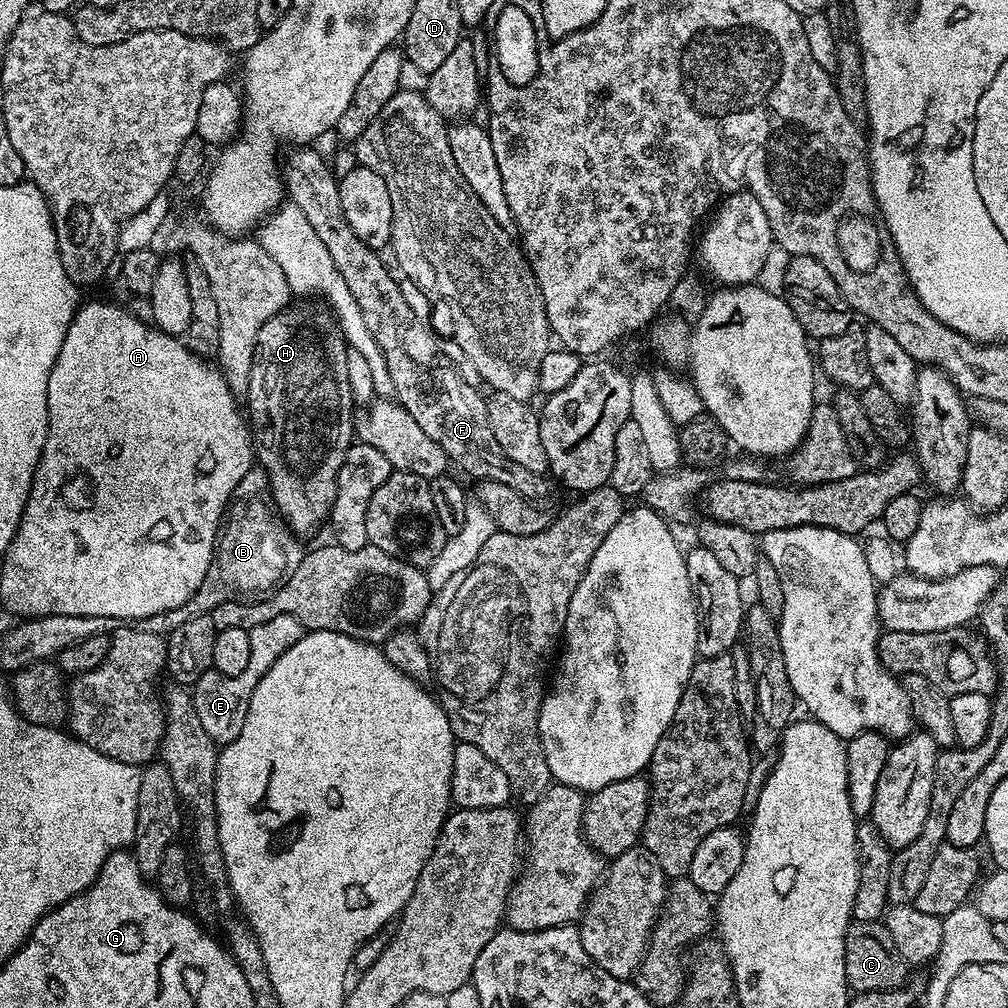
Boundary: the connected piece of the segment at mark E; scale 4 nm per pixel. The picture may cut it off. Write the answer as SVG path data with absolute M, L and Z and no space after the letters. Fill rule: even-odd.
M278 614L270 618L270 622L262 622L262 626L254 626L249 631L250 638L250 662L240 674L234 677L227 676L215 670L210 670L198 678L198 682L191 689L194 710L198 710L198 718L206 729L206 734L217 746L223 746L234 742L238 734L242 734L242 722L246 722L246 714L250 706L250 698L254 694L254 686L274 666L274 662L294 642L298 642L306 634L305 626L298 622L296 616L290 614Z

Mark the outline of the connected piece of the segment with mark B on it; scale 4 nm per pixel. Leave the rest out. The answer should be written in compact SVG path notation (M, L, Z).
M253 466L234 486L232 499L224 513L220 531L216 537L216 550L212 554L212 565L202 578L202 586L182 606L169 612L154 614L143 621L144 631L150 634L173 632L182 622L190 622L197 614L210 614L220 604L231 600L241 602L263 598L276 591L285 580L290 579L298 562L302 562L306 548L285 520L274 514L272 491L268 489L268 475L263 468Z

